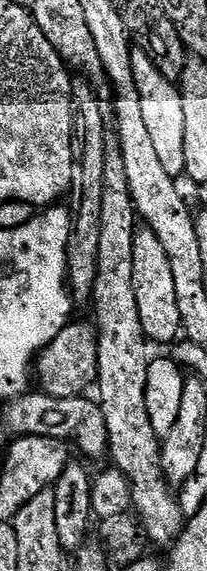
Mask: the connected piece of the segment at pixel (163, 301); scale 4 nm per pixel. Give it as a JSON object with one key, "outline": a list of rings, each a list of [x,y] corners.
{"outline":[[[138,231],[133,238],[133,285],[139,318],[146,337],[153,340],[173,340],[182,331],[177,305],[177,287],[173,277],[173,261],[165,252],[164,243],[156,231]]]}

